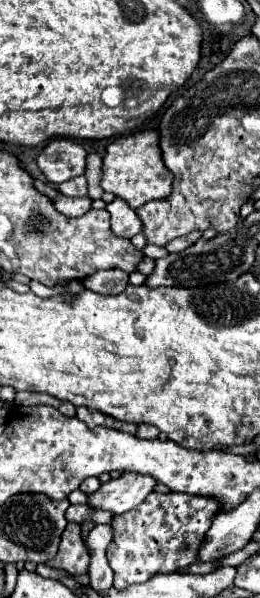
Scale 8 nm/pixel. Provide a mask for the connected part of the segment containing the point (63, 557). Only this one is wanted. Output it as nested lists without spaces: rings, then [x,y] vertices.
[[[68,523],[62,541],[60,541],[60,551],[58,555],[48,561],[50,567],[62,569],[70,575],[84,575],[88,573],[88,551],[81,538],[81,525],[77,523]]]

